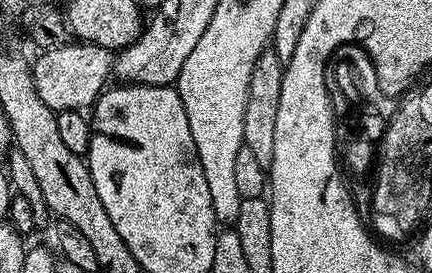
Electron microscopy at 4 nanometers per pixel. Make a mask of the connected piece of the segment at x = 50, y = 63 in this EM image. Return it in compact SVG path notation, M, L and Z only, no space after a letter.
M67 43L43 50L37 55L31 66L33 81L41 99L57 113L91 108L105 90L107 79L113 74L115 54L113 50L99 45Z

